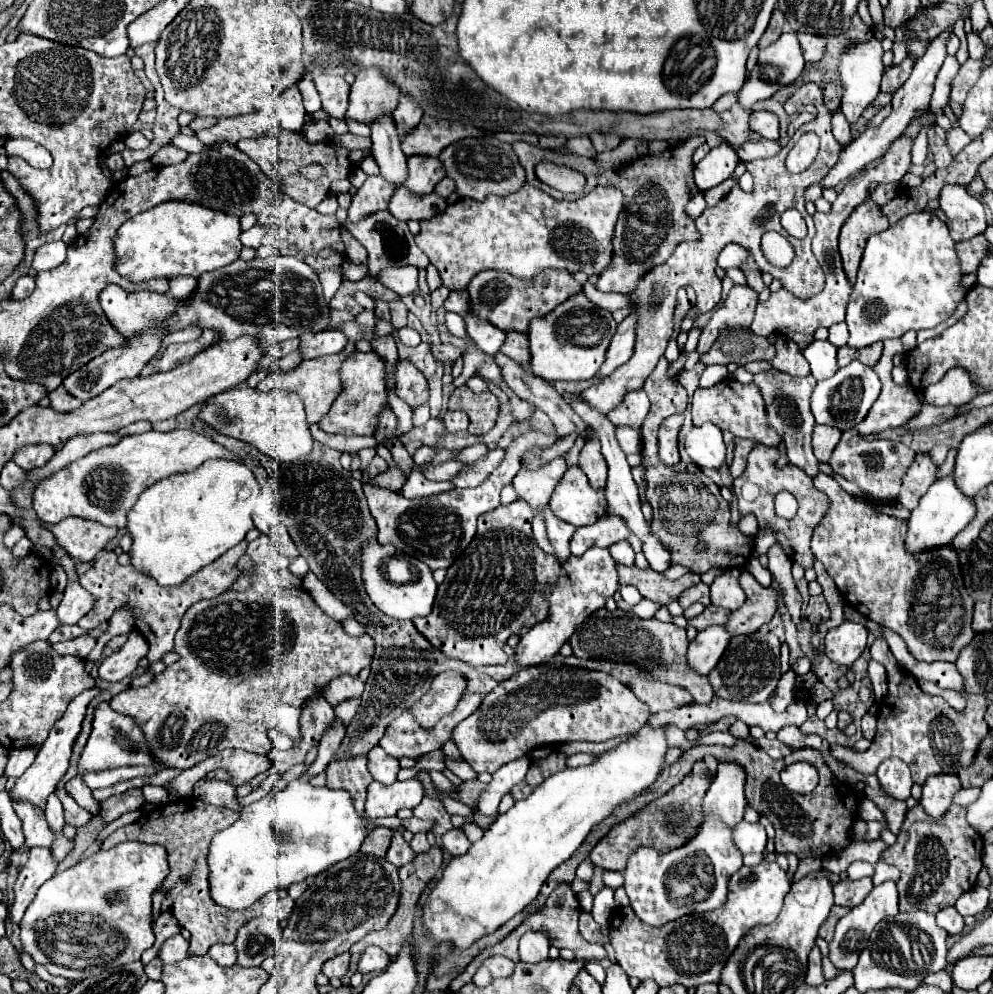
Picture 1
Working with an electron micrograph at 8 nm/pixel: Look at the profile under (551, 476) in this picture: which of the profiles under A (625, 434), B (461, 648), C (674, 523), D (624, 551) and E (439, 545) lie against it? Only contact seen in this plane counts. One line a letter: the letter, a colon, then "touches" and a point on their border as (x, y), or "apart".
A: apart
B: touches (526, 503)
C: apart
D: apart
E: touches (515, 475)

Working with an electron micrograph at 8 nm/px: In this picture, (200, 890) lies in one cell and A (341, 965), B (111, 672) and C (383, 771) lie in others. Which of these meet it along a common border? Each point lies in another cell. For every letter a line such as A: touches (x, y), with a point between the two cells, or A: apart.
A: apart
B: apart
C: apart

